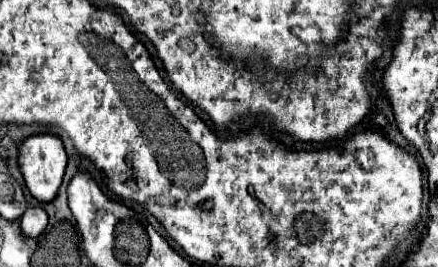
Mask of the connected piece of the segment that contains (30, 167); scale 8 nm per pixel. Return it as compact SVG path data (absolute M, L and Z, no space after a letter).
M32 135L18 147L18 163L30 193L48 203L56 197L66 169L66 151L58 135Z

